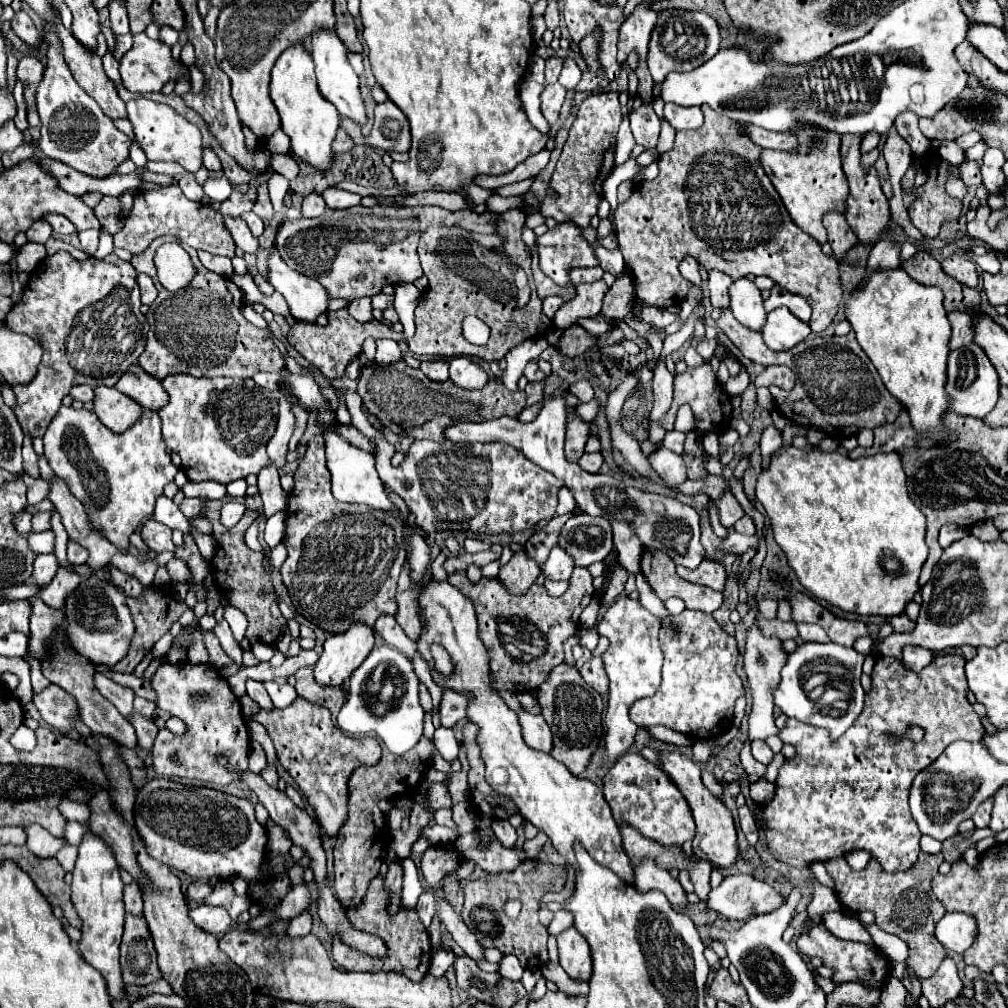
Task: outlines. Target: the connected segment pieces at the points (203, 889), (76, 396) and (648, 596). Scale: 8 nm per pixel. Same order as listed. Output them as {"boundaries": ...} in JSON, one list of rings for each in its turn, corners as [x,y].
{"boundaries":[[[[194,880],[194,882],[188,886],[188,890],[186,890],[186,898],[202,902],[210,892],[212,892],[212,888],[210,888],[208,884],[196,884],[196,880]]],[[[74,386],[70,390],[70,396],[72,396],[72,400],[80,400],[80,402],[90,402],[94,398],[90,386]]],[[[642,574],[636,576],[636,586],[638,586],[638,594],[640,594],[640,604],[642,604],[648,612],[652,612],[654,616],[658,616],[660,620],[670,618],[670,612],[666,610],[664,602],[662,602],[662,600],[654,594],[654,590],[646,584],[646,578],[644,578]]]]}

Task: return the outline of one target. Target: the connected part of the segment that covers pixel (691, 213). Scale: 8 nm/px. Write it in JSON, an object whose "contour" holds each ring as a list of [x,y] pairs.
{"contour":[[[702,106],[702,112],[704,124],[698,130],[676,132],[674,148],[658,158],[660,174],[652,182],[636,184],[628,202],[614,210],[620,250],[636,276],[638,300],[656,308],[678,306],[690,288],[688,280],[682,280],[678,264],[687,254],[696,260],[700,256],[708,270],[714,266],[734,280],[750,274],[768,276],[784,290],[804,296],[812,306],[812,318],[808,322],[812,332],[824,332],[832,324],[842,302],[836,258],[824,256],[820,244],[792,222],[778,192],[760,166],[760,148],[746,140],[746,136],[738,136],[736,122],[730,118],[714,112],[710,106]]]}

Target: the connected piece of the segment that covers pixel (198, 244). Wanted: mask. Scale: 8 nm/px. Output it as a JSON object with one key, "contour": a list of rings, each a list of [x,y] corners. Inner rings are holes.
{"contour":[[[166,186],[160,190],[138,190],[134,196],[130,218],[126,220],[124,228],[114,234],[114,246],[124,248],[132,254],[140,254],[150,246],[154,238],[164,234],[176,236],[182,244],[188,244],[196,250],[206,250],[210,254],[234,258],[236,252],[236,244],[222,222],[222,214],[200,202],[188,200],[178,186]]]}

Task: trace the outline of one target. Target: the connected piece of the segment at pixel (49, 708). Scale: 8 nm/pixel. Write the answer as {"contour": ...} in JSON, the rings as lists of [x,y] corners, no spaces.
{"contour":[[[50,684],[40,694],[34,694],[32,702],[36,704],[42,720],[50,726],[58,728],[60,732],[68,732],[72,728],[70,720],[78,714],[78,708],[74,698],[66,694],[62,688]]]}

